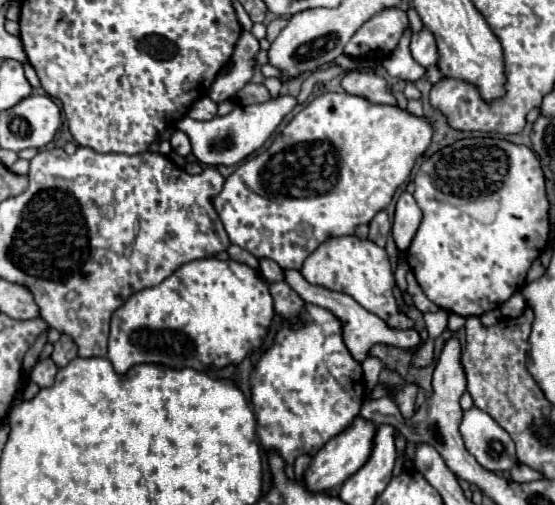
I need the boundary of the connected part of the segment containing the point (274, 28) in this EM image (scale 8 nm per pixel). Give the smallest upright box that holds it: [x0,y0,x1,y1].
[266,18,288,43]

